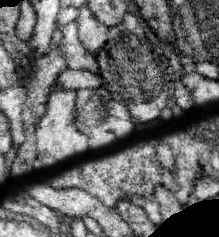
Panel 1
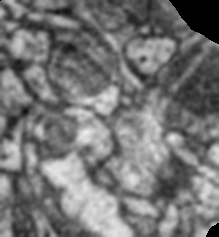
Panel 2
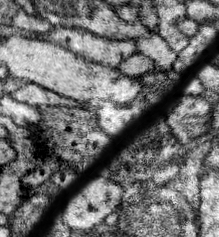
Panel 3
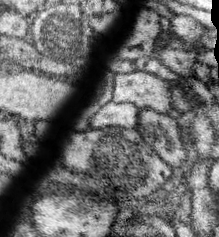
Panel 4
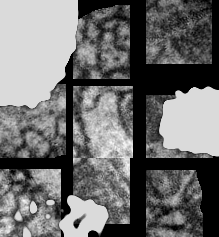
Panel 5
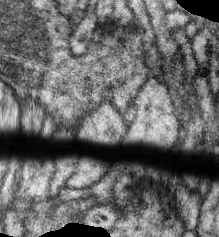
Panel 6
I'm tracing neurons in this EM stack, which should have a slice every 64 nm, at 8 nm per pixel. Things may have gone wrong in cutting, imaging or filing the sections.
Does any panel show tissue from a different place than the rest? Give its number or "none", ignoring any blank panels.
none

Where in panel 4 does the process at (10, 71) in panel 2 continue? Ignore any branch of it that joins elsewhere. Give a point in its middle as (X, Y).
(147, 90)

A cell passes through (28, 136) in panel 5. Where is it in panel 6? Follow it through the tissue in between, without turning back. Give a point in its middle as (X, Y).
(105, 2)

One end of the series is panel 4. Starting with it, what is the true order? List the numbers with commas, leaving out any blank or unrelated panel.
4, 3, 2, 6, 1, 5

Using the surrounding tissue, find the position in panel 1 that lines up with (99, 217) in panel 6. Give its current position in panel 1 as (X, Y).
(26, 26)

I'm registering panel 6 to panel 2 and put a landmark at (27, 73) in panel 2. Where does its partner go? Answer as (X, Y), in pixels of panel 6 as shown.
(70, 164)

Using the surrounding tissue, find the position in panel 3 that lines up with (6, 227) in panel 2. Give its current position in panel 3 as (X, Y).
(150, 2)

